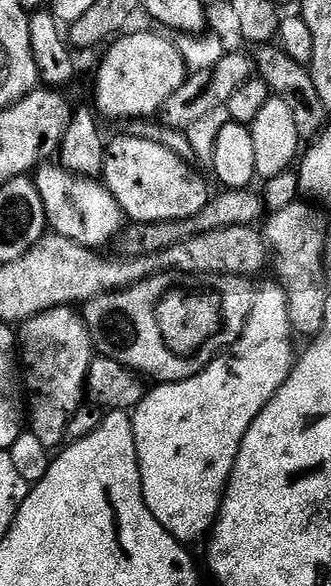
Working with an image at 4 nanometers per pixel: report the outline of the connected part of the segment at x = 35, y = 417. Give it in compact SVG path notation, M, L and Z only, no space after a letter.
M74 307L42 312L32 320L23 321L18 329L17 360L25 389L25 424L37 442L48 450L58 449L67 440L69 418L84 407L92 359L93 345L87 323Z

